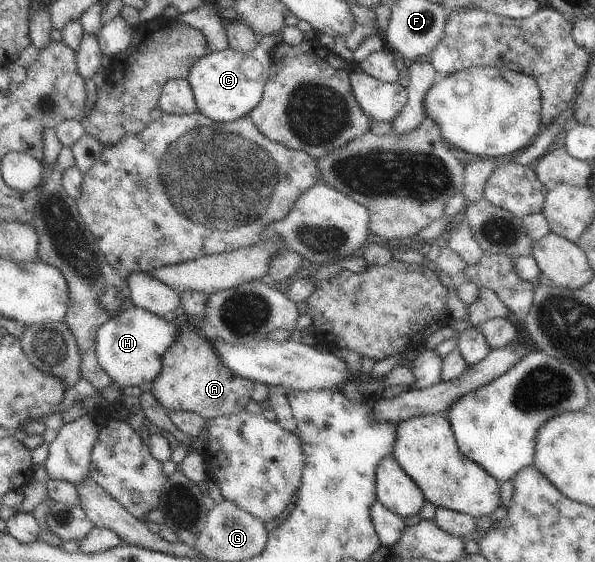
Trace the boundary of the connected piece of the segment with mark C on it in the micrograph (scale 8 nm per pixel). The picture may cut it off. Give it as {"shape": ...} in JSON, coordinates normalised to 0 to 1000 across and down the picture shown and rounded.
{"shape":[[[462,59],[444,66],[430,91],[408,94],[388,85],[355,93],[324,116],[316,142],[328,173],[331,199],[353,214],[387,217],[413,206],[439,180],[455,123],[459,85],[474,75],[474,62]]]}

